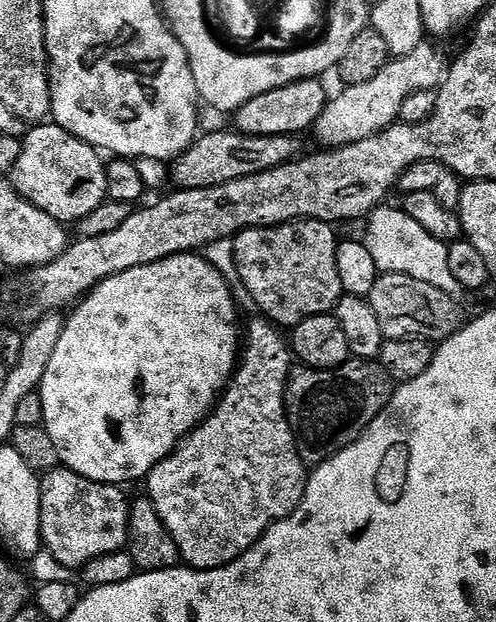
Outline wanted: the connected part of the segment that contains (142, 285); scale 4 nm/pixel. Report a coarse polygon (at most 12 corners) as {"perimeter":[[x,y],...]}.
{"perimeter":[[202,254],[102,279],[39,376],[58,462],[142,480],[237,363]]}

